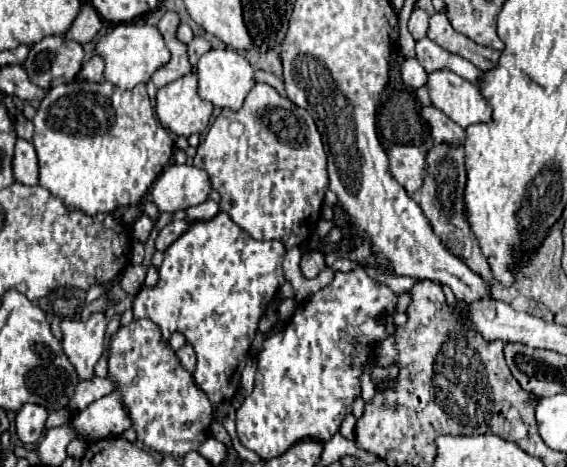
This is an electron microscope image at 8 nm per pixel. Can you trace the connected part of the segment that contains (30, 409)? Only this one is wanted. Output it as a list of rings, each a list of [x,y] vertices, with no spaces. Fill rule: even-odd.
[[[24,404],[18,414],[16,414],[16,432],[18,438],[26,444],[34,444],[42,432],[44,432],[44,422],[48,418],[48,410],[38,404]]]

